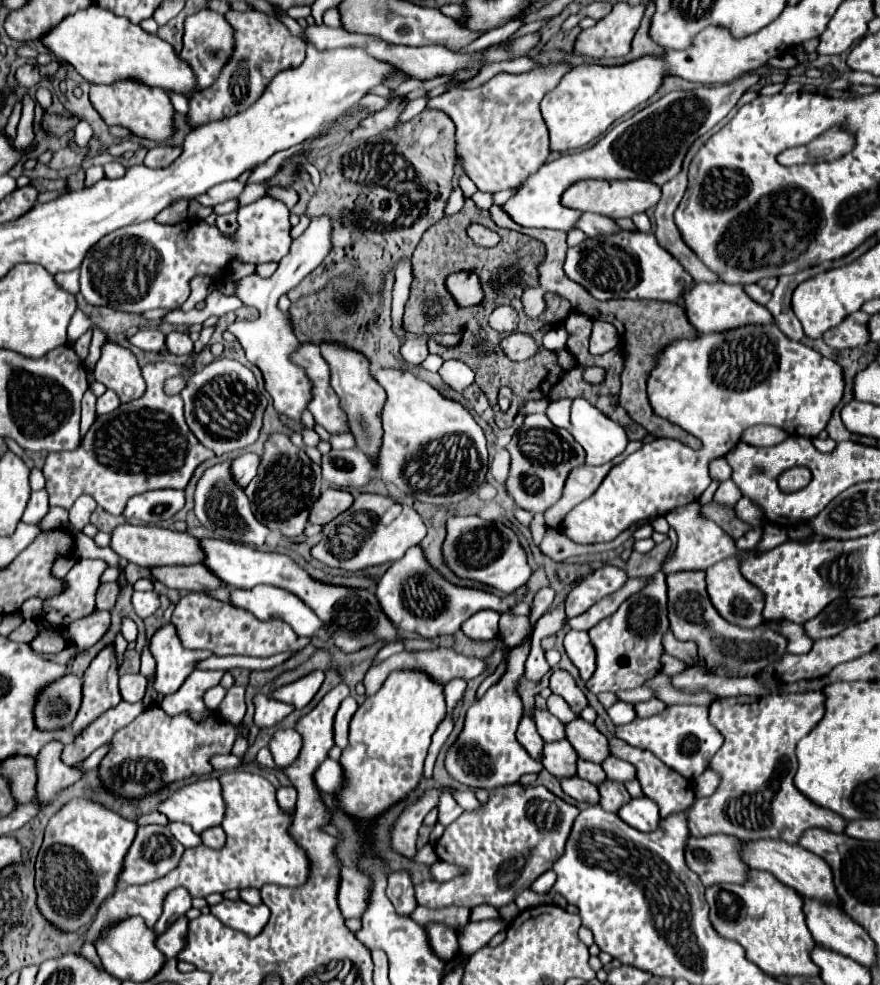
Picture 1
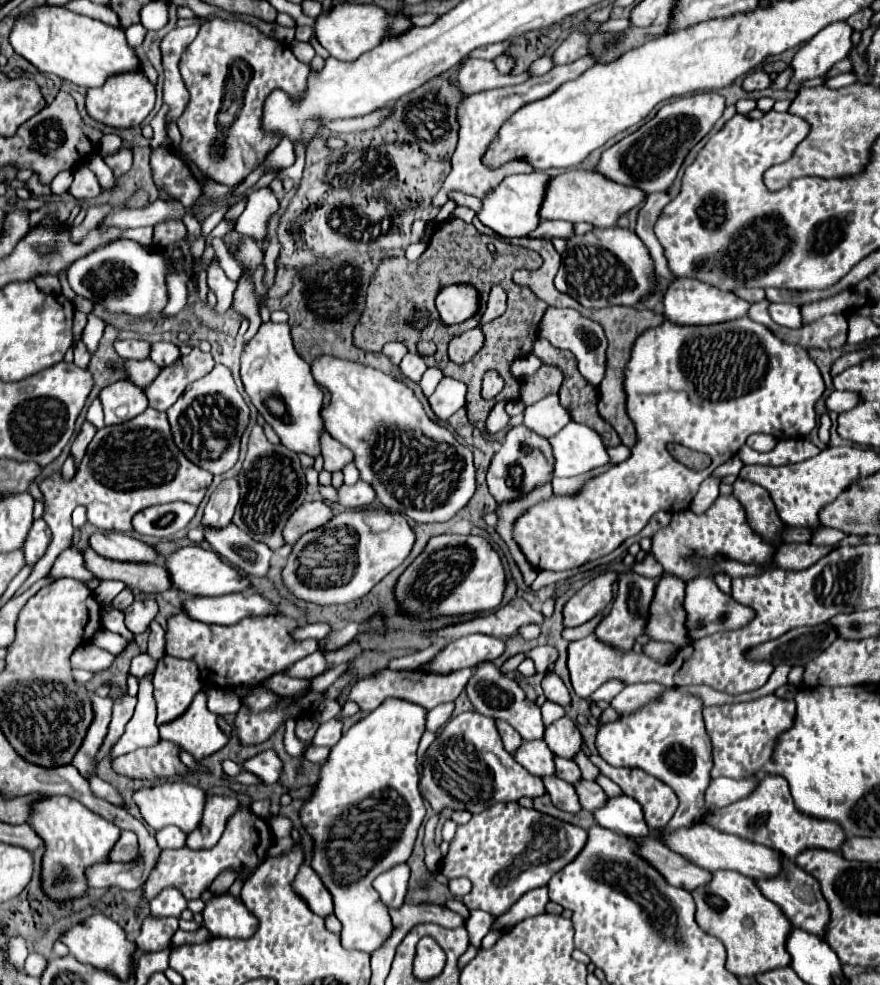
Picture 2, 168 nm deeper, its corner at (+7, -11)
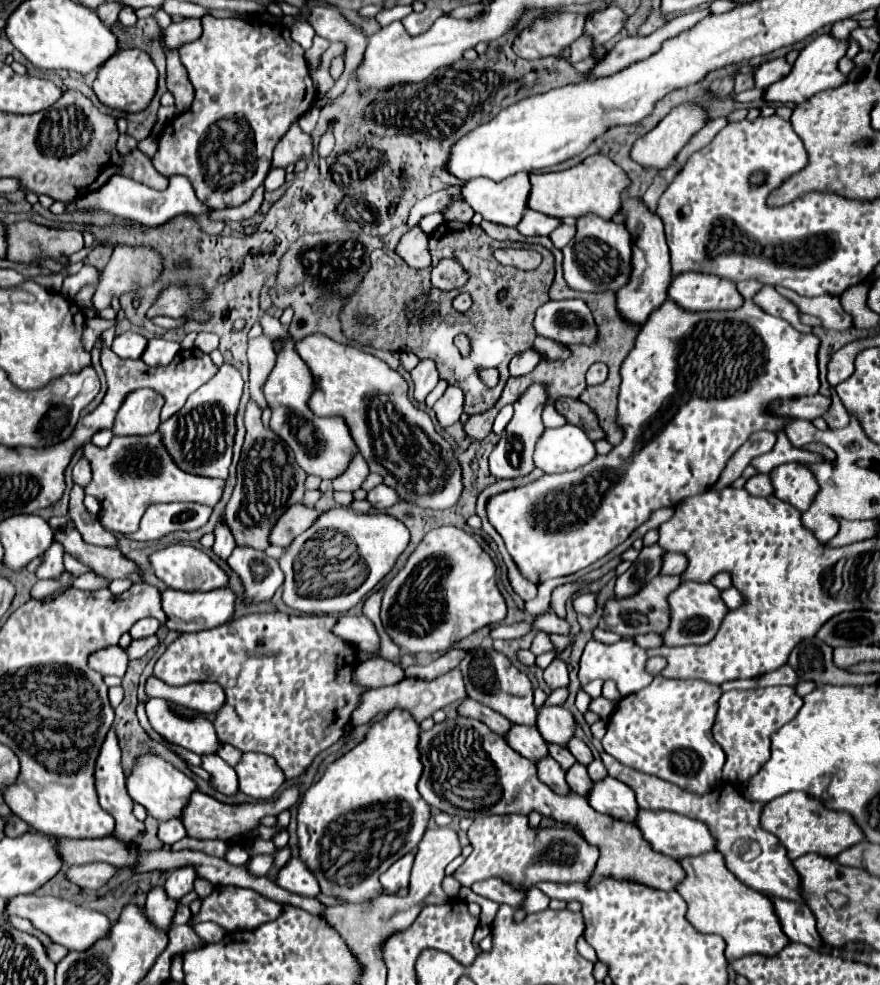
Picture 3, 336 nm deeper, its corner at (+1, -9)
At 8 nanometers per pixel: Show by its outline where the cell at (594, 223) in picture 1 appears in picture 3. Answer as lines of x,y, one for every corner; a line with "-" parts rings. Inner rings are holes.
528,210
528,214
524,214
524,222
520,222
518,232
522,236
550,236
552,230
556,230
562,224
560,218
552,218
552,216
544,216
540,212

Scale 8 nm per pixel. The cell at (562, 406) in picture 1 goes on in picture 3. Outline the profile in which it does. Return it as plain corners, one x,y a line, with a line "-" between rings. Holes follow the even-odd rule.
550,402
546,404
546,408
542,412
542,420
544,420
544,426
546,428
558,428
558,426
564,426
566,424
566,418
562,418

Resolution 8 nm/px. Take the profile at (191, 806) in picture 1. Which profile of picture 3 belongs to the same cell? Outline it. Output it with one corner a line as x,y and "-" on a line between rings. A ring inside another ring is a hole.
148,754
148,756
138,758
132,774
126,780
126,788
128,788
130,798
134,802
142,804
148,814
152,814
160,822
168,822
172,818
178,818
178,820
182,818
182,812
188,806
190,794
198,786
196,786
196,782
190,776
186,776
184,772
180,772
178,768
174,768
170,762
162,760
160,756

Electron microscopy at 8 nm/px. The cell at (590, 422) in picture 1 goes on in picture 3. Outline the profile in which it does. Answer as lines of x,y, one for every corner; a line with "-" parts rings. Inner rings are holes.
574,424
546,430
534,454
536,468
542,468
546,474
576,470
592,462
594,458
596,458
594,442
582,428

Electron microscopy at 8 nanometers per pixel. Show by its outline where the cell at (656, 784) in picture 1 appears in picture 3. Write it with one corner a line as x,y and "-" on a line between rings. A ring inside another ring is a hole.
600,752
600,758
608,770
608,774
616,780
622,780
624,784
628,784
638,798
638,804
644,810
670,810
688,818
696,818
700,822
704,822
706,826
710,826
710,832
714,834
714,838
718,840
718,852
722,852
722,856
726,858
726,866
750,888
758,890
764,896
770,898
782,898
782,900
792,900
792,902
802,902
804,904
804,894
800,892
800,876
792,864
792,860
788,858
784,846
780,844
778,838
772,838
772,834
764,832
760,828
760,810
764,804
760,802
748,802
732,784
722,784
716,788
716,792
712,794
692,794
682,790
680,786
660,780
656,776
650,774
642,774
638,770
632,770
624,764
620,764
618,760
614,760
610,754
-
748,844
756,844
758,846
758,854
754,858
750,858
748,852

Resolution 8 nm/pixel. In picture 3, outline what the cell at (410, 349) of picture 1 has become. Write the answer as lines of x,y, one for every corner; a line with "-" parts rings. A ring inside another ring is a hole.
424,358
418,362
418,366
414,370
410,370
412,382
414,382
414,398
418,402
424,402
424,398
430,394
430,390
438,384
438,372
436,372
436,364
430,358

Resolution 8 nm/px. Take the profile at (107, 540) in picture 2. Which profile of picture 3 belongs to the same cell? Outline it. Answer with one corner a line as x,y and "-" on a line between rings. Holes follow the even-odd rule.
74,484
72,490
70,490
70,518
78,526
78,532
82,534
84,542
94,544
94,546
116,548
118,546
116,536
112,532
108,532
106,528
100,526
98,518
84,508
82,498
84,498
84,488
80,488
78,484

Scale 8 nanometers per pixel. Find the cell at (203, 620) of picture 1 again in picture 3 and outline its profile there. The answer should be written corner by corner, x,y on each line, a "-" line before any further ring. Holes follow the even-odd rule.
282,612
246,614
212,630
180,634
158,658
154,674
170,686
210,680
218,682
226,692
226,704
214,720
220,744
232,744
242,752
262,752
274,756
286,778
296,778
310,766
318,752
340,740
352,710
358,706
358,694
364,692
364,688
350,684
350,672
358,664
356,648
332,634
334,624
334,616
292,616
-
334,720
336,730
334,738
330,738
330,726

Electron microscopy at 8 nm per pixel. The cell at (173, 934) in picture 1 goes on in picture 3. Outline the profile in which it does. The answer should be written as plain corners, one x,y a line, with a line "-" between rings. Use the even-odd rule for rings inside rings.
162,886
152,888
148,892
148,900
146,900
146,914
148,914
150,924
154,928
160,928
160,930
170,930
176,906
178,906
176,902
168,900

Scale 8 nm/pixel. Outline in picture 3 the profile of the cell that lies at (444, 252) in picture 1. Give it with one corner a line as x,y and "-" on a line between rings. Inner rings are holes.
444,222
430,234
430,254
432,264
424,270
416,270
408,266
394,250
374,250
372,252
372,268
356,296
342,310
342,330
350,340
360,342
362,346
392,350
392,352
414,352
418,358
432,358
436,362
440,378
446,378
448,384
456,384
464,390
464,412
466,414
482,414
496,404
502,394
502,388
508,380
508,362
532,348
536,338
536,330
532,326
536,310
548,300
548,288
554,280
554,258
552,252
544,246
536,244
530,248
538,248
542,254
542,264
536,270
518,270
512,266
502,266
494,260
492,252
496,248
512,248
508,242
492,240
480,226
462,224
462,222
-
452,258
462,264
468,272
468,282
450,292
436,290
430,282
432,268
442,260
-
508,288
508,296
504,302
496,298
496,290
-
458,292
468,292
474,298
474,308
466,314
460,314
452,308
452,298
-
368,318
370,324
362,324
360,320
-
464,332
472,338
472,354
464,358
454,346
454,336
-
480,368
498,368
500,382
494,390
482,384
478,374

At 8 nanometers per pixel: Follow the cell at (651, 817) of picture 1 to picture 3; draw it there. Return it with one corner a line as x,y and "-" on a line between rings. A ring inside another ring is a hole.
606,778
602,782
596,782
592,794
588,796
588,802
596,812
608,814
628,824
636,822
640,810
634,790
616,778

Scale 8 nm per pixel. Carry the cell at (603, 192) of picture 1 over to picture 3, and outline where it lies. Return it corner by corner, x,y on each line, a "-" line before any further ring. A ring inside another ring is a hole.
604,154
588,156
582,164
568,168
564,172
530,174
530,182
532,182
532,194
528,198
528,206
536,212
556,218
566,218
566,216
582,218
584,214
596,214
604,220
612,220
612,216
622,206
626,190
630,188
628,174

